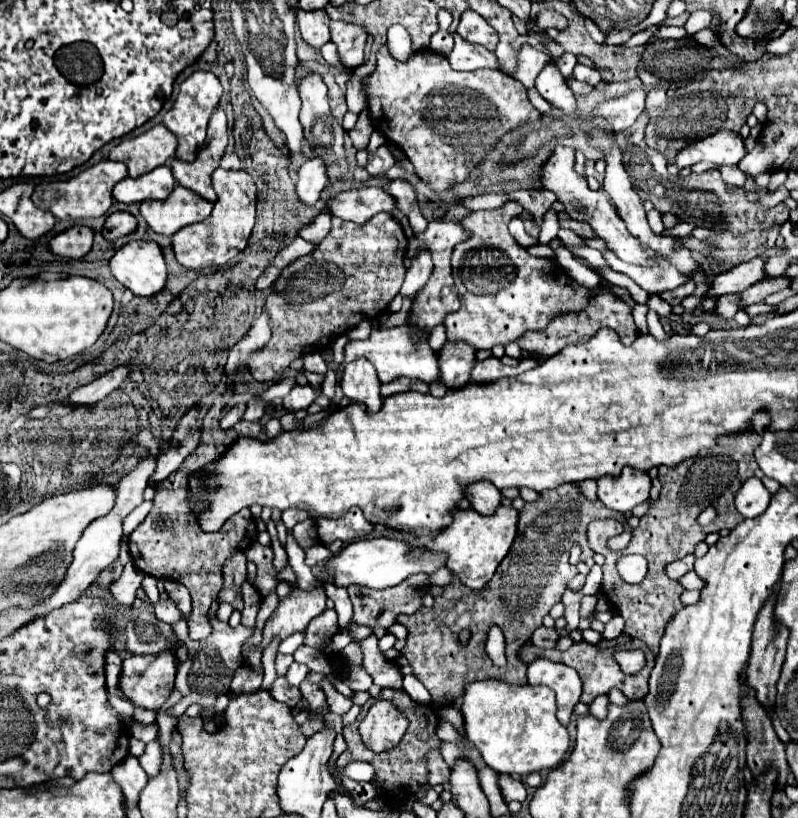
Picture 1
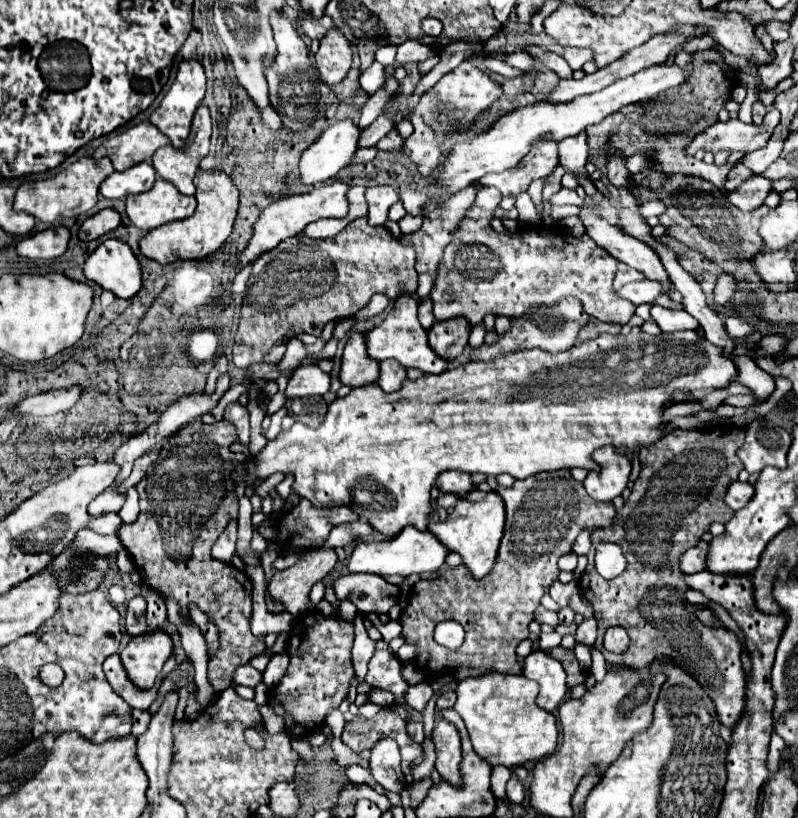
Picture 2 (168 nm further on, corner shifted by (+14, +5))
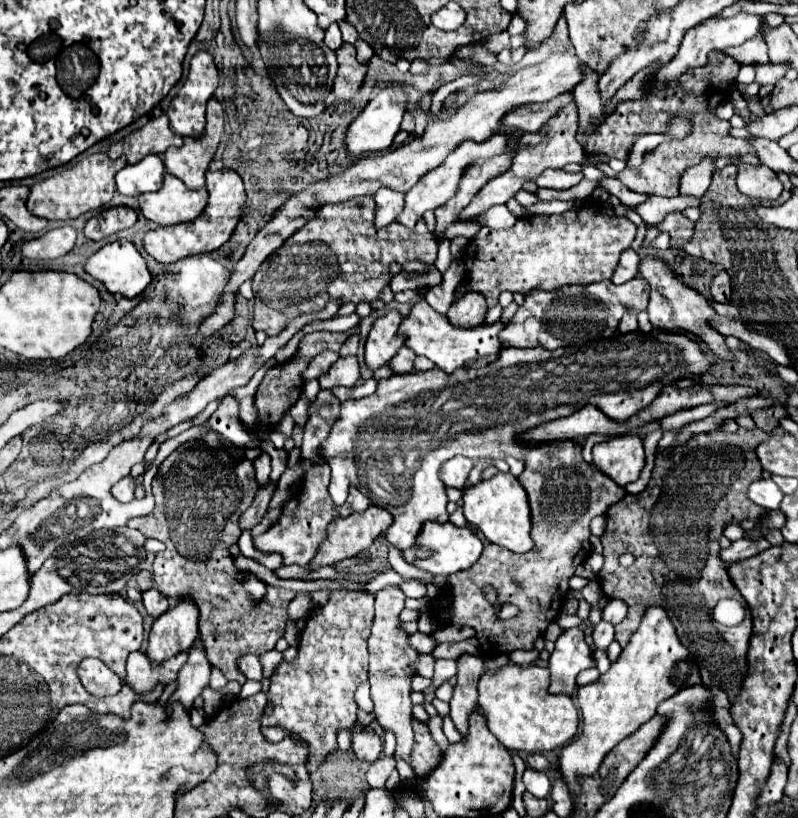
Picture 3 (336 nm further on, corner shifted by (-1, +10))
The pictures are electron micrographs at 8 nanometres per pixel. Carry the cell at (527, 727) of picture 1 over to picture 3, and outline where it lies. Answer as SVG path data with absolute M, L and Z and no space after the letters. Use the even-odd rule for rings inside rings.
M505 665L505 667L497 669L495 673L483 673L483 677L479 679L479 685L477 685L479 705L487 717L489 731L497 737L497 741L505 749L517 751L517 753L521 753L521 751L523 753L547 753L547 751L555 751L555 749L561 749L567 743L571 743L571 739L577 733L577 725L579 725L577 709L567 695L551 695L547 691L547 687L549 687L549 673L545 667Z

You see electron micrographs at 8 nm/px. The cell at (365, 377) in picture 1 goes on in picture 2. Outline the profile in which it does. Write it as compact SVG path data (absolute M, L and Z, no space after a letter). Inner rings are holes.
M352 334L346 342L344 356L342 356L342 370L340 370L340 380L346 386L364 386L372 384L378 378L378 362L368 356L366 352L366 342L364 334Z

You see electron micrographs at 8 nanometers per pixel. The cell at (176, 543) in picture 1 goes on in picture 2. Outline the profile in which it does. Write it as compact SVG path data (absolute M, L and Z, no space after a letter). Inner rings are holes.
M198 420L180 430L180 434L168 438L158 460L150 464L146 476L136 486L140 494L138 520L134 524L122 524L118 530L118 538L132 554L144 584L162 598L174 598L180 606L182 618L188 618L188 606L196 604L208 618L212 618L210 622L216 624L220 650L216 650L208 662L208 680L216 692L232 686L236 666L250 662L264 650L262 638L254 636L250 630L252 580L246 572L236 570L210 554L212 544L226 524L238 518L232 472L234 464L246 456L242 452L232 452L230 442L236 442L236 430L228 420L214 424Z

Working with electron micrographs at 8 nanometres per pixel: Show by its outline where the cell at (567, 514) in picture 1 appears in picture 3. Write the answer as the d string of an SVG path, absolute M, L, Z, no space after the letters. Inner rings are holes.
M561 441L541 449L531 449L519 483L527 491L531 507L533 549L525 555L515 555L503 551L501 547L485 545L479 561L471 565L471 569L463 569L463 573L447 577L449 589L429 601L429 611L441 625L473 627L479 645L499 647L503 651L533 649L535 639L543 635L547 625L559 617L569 591L567 579L591 553L591 519L605 515L611 505L619 503L627 495L623 487L615 485L609 477L583 461L581 445L575 441ZM547 451L551 451L553 457L547 457ZM485 585L495 587L497 603L489 603L485 599ZM503 601L519 607L519 613L509 621L501 621L495 615Z

